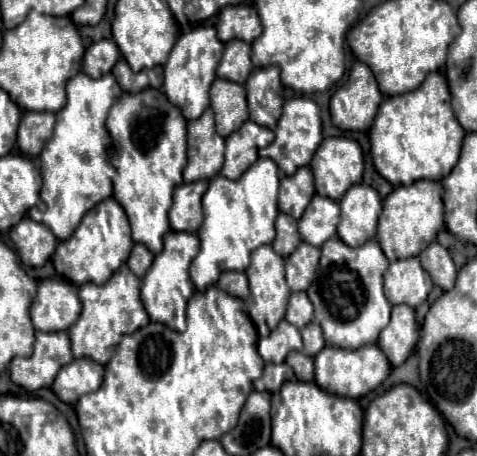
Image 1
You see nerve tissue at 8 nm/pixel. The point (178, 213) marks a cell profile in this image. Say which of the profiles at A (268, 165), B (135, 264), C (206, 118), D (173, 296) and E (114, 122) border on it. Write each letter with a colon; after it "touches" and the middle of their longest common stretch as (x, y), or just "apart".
A: touches (201, 207)
B: apart
C: touches (195, 180)
D: touches (182, 231)
E: touches (171, 205)

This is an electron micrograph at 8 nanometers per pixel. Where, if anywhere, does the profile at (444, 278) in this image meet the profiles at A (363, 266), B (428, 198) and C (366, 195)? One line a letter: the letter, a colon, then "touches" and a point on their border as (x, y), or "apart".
A: apart
B: touches (426, 247)
C: apart

